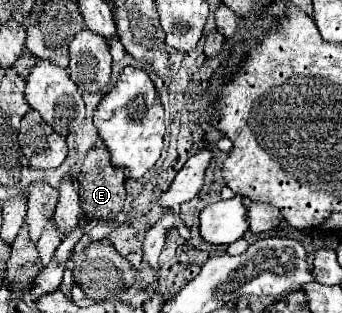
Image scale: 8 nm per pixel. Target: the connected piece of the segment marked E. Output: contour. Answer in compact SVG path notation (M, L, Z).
M97 141L95 147L87 153L77 181L79 181L81 209L85 215L89 215L91 219L95 219L95 217L111 219L121 211L121 207L125 203L125 187L123 187L125 173L121 171L121 167L113 167L113 163L109 159L109 149L105 147L105 143Z

